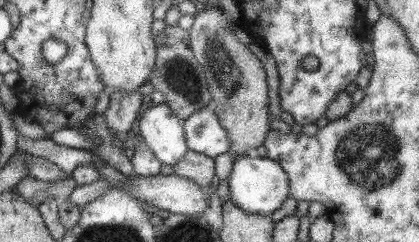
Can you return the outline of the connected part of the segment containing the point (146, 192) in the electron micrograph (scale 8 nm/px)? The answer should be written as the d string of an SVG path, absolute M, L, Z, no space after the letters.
M158 174L144 177L128 176L128 189L120 189L130 193L134 199L140 202L150 203L162 210L168 210L171 214L184 216L196 216L204 214L209 207L207 195L204 189L196 181L178 176Z

